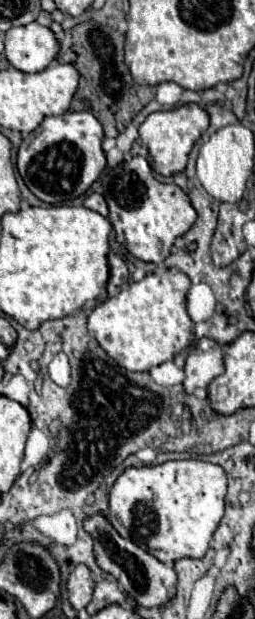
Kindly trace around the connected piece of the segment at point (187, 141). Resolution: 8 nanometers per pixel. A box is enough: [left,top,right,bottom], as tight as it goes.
[139,103,209,177]

